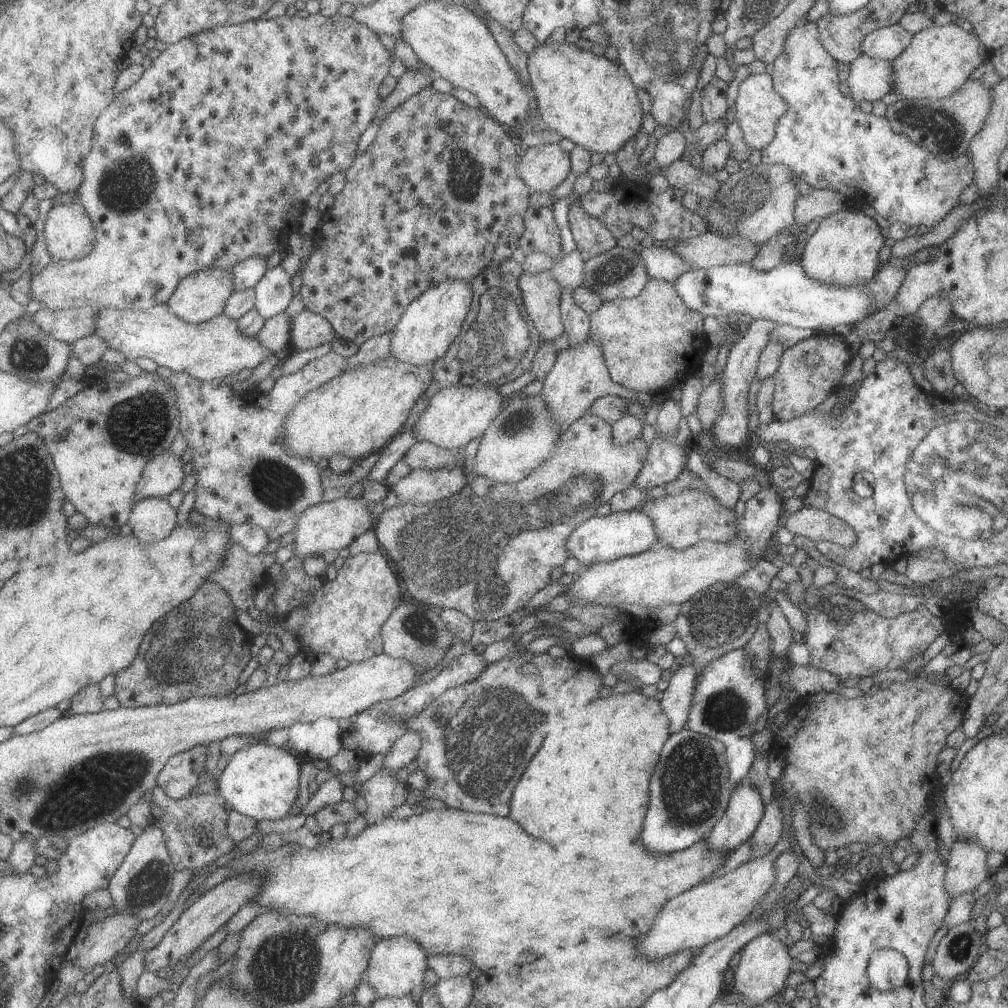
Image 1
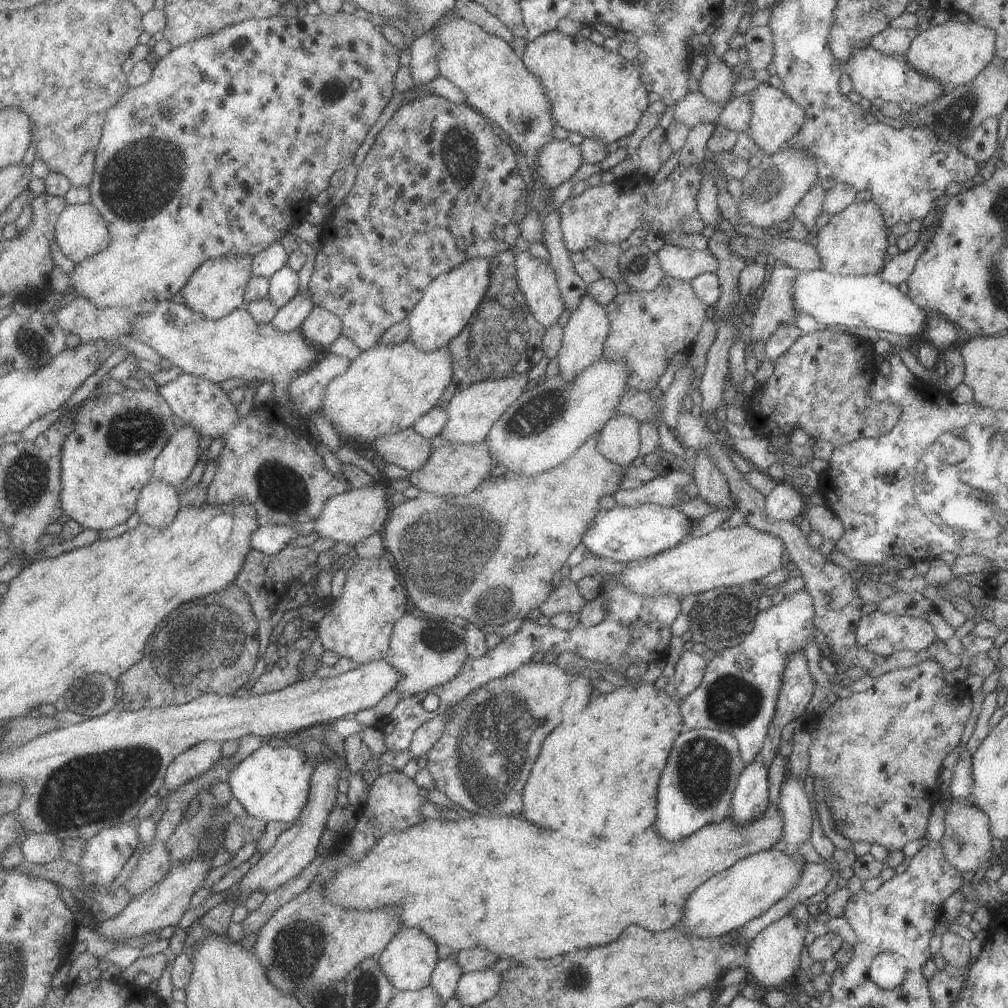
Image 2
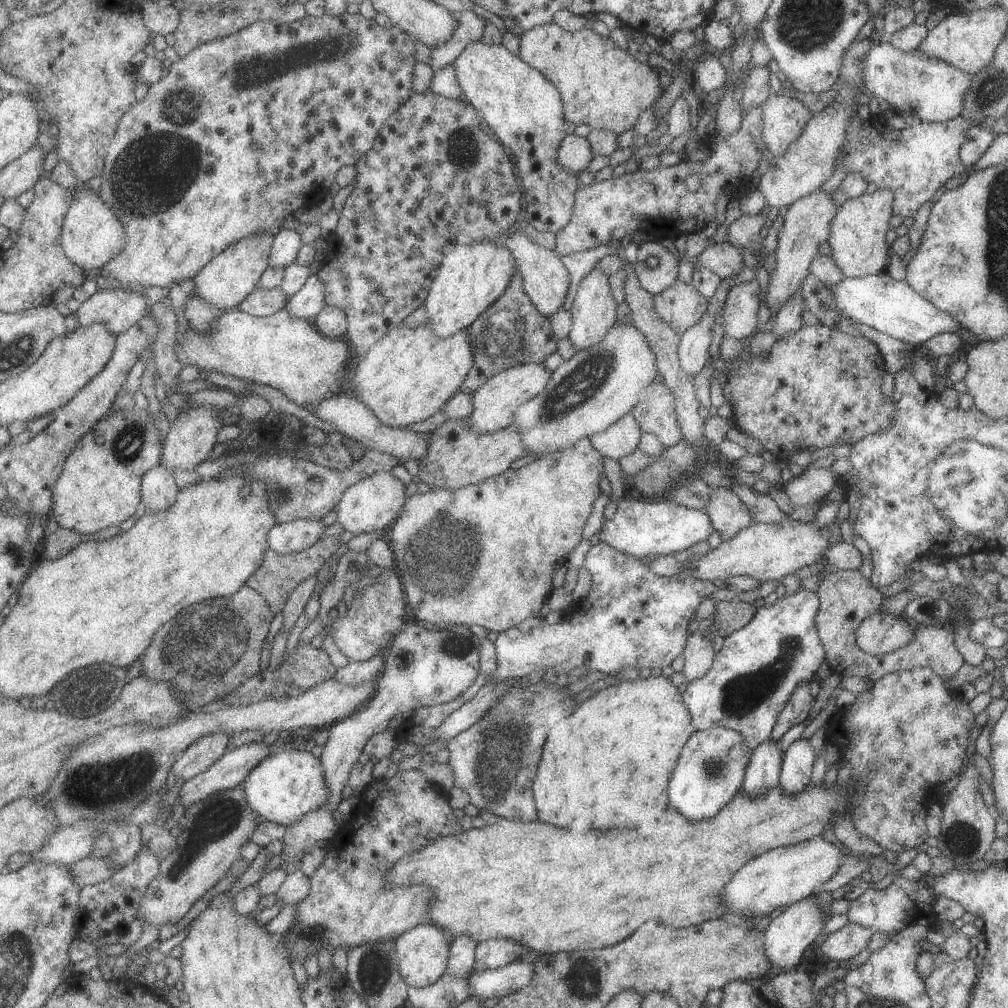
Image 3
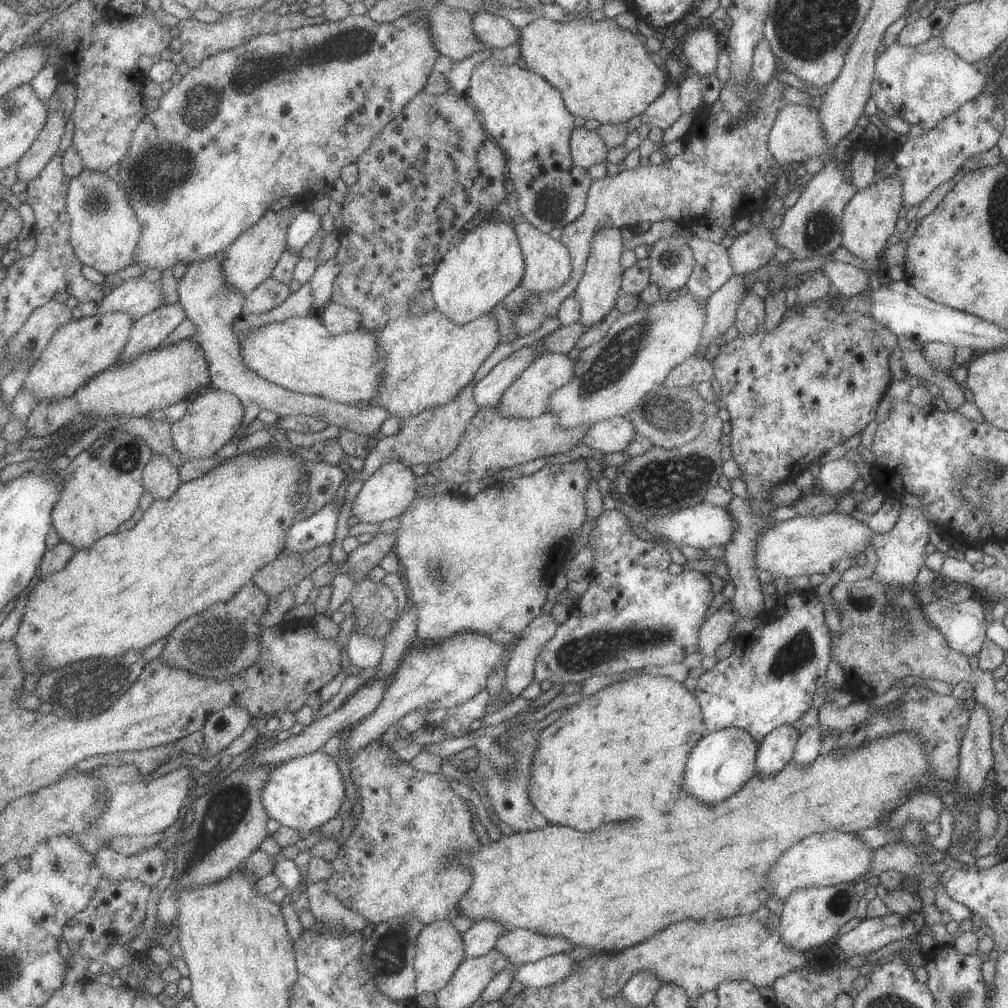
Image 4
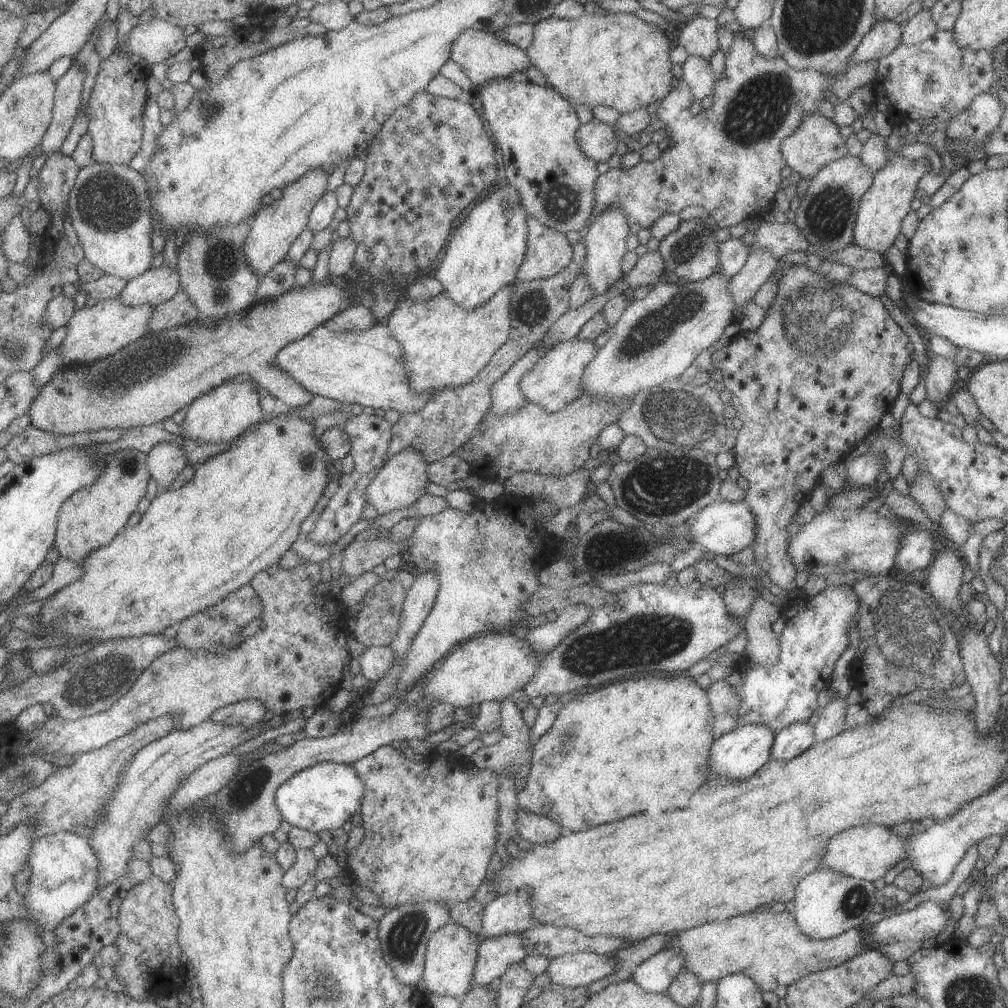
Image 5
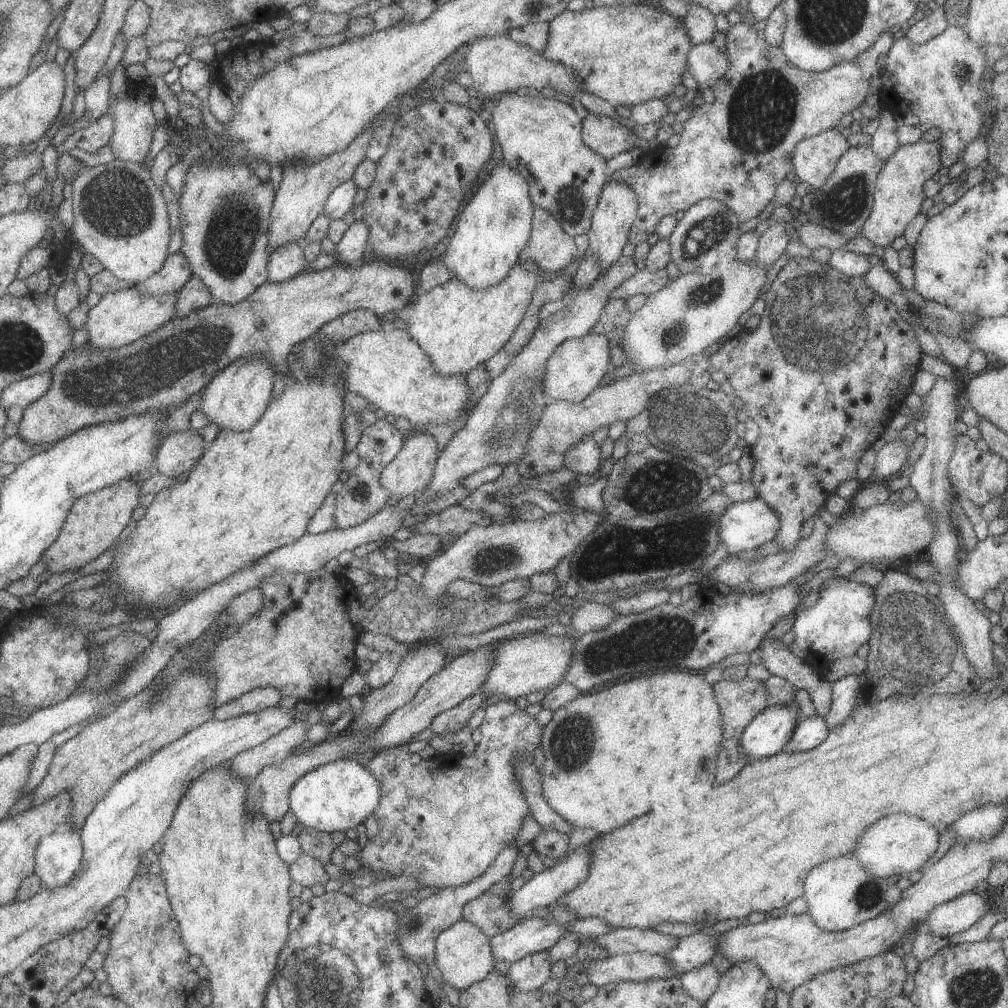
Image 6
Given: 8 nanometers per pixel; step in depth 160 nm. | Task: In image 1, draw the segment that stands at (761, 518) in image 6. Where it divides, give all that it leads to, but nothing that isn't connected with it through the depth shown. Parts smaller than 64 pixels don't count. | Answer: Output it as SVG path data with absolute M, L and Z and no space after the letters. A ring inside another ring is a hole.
M635 509L630 512L612 511L608 516L594 516L582 522L580 526L574 528L574 532L568 536L564 546L570 552L570 556L574 556L581 566L590 566L641 554L659 546L657 541L658 536L652 520L644 516L644 512L638 512Z

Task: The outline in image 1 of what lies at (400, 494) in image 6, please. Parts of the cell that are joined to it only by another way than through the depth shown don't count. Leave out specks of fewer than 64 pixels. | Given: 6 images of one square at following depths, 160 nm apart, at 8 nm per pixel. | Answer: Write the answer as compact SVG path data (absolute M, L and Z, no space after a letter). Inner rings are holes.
M340 498L332 502L323 502L309 507L302 512L302 516L296 520L296 526L292 528L295 537L295 553L298 558L309 558L311 556L322 556L324 552L331 550L342 550L355 540L374 528L376 520L372 520L371 504L366 506L367 501L363 498Z

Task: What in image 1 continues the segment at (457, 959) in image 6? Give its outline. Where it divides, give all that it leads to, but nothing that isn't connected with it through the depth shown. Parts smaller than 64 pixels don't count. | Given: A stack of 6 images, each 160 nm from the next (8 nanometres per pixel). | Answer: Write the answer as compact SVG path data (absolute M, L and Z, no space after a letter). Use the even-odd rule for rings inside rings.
M408 936L378 940L376 946L372 948L365 973L365 983L370 984L380 997L401 998L410 995L414 988L418 988L424 982L428 958L429 955L424 952L424 948L420 948L420 944L416 944Z

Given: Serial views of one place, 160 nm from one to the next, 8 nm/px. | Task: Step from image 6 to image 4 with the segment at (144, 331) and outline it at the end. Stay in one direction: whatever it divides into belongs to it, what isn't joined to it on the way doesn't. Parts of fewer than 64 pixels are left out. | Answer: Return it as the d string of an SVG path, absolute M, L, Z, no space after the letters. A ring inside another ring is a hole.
M116 311L71 319L68 324L59 326L40 358L31 366L22 390L32 390L36 402L72 396L93 376L119 362L134 321L129 314Z

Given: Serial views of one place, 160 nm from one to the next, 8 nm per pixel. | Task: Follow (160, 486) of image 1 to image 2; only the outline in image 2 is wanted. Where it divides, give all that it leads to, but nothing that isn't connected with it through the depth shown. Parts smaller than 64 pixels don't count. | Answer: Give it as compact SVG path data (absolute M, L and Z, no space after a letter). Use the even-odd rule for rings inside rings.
M192 426L176 429L168 444L156 457L152 479L173 487L180 486L190 476L200 458L200 434Z

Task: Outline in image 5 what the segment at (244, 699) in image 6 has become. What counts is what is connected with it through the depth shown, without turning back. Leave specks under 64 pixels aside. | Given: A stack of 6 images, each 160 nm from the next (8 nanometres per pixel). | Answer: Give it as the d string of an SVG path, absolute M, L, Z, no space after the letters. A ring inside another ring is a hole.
M250 699L216 709L211 714L211 719L217 723L252 728L263 721L266 710L260 699Z

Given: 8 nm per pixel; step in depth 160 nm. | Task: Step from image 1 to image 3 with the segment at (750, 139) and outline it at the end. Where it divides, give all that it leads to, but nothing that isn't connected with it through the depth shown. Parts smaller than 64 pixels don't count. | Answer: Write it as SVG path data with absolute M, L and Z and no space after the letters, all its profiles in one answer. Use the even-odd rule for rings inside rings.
M771 93L762 106L762 138L770 156L782 156L804 131L815 108L795 98Z

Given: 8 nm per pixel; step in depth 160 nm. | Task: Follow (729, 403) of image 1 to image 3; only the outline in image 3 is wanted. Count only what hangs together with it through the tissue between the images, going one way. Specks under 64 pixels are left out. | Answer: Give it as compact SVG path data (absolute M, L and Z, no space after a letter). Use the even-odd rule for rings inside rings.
M818 190L808 194L800 200L796 200L784 218L784 226L778 232L778 248L773 254L774 272L769 274L769 286L766 292L766 304L770 312L778 312L790 296L801 292L802 280L809 274L812 258L820 254L820 244L828 241L830 236L830 226L838 211L836 202L832 200L830 194L824 190Z

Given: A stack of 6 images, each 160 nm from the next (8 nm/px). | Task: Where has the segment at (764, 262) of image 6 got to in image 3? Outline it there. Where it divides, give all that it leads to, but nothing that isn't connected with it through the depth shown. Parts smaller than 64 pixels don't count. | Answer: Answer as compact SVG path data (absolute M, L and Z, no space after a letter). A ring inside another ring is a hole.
M705 312L702 320L681 335L678 350L680 366L692 378L695 378L707 363L713 326L714 316Z

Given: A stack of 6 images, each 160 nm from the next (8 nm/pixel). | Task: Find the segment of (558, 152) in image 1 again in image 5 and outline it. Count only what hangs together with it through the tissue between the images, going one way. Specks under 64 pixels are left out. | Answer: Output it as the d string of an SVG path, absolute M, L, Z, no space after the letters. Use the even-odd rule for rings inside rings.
M591 119L586 124L581 124L576 131L576 138L582 154L592 160L606 162L616 153L617 134L612 125L599 119Z

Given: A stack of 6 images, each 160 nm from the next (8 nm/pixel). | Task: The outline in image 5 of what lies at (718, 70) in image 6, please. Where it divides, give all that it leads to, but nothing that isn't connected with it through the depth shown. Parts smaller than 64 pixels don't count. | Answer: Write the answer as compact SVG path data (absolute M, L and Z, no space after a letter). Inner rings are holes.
M690 55L683 65L684 80L688 84L692 102L700 102L706 96L714 94L715 82L712 67L708 59L701 56Z

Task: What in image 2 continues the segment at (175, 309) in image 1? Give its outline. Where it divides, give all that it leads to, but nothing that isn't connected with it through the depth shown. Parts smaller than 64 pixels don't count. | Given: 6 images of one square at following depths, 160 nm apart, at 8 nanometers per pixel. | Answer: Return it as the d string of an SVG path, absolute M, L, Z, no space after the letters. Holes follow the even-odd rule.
M224 256L214 260L205 260L188 279L180 295L184 298L184 305L192 312L208 320L216 320L228 316L236 309L244 306L244 288L252 276L253 256Z

